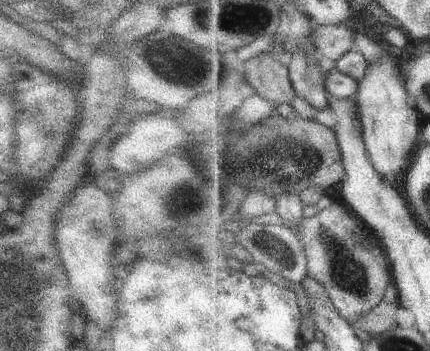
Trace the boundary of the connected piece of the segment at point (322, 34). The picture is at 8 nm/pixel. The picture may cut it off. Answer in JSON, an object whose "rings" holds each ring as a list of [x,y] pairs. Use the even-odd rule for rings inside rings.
{"rings":[[[320,25],[314,32],[321,64],[335,65],[339,58],[356,48],[356,32],[354,25]]]}

